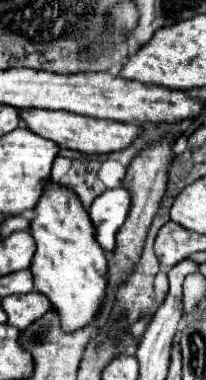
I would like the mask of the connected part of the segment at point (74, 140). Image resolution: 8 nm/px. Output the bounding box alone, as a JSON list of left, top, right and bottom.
[18,108,140,154]

